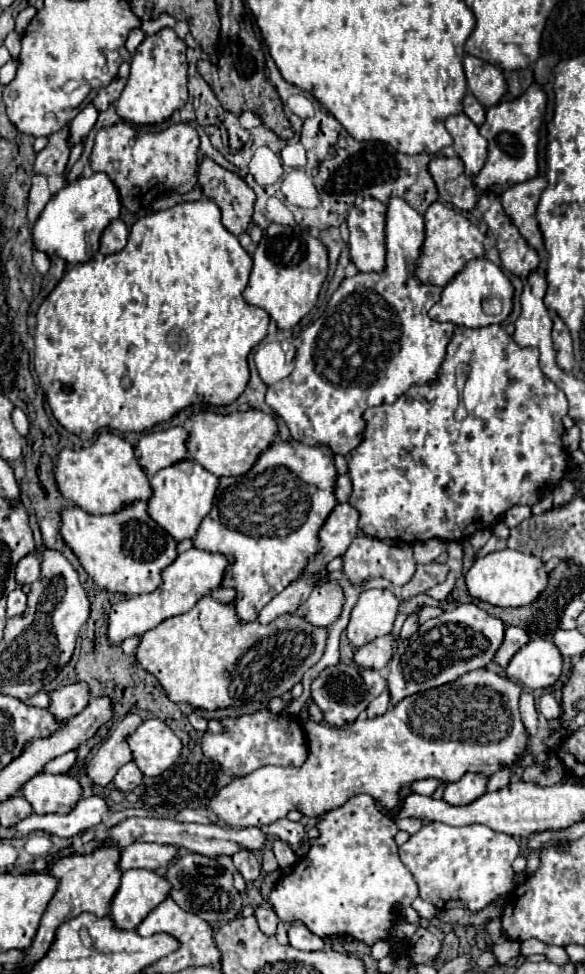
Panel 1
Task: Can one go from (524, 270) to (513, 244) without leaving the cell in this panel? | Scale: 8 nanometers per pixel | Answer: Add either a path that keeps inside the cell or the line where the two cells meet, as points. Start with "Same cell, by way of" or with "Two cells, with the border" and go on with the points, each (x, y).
Same cell, by way of (518, 264)

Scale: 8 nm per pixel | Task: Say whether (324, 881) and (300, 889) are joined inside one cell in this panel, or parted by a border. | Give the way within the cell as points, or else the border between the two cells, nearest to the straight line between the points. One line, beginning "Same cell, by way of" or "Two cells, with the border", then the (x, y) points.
Same cell, by way of (312, 889)

